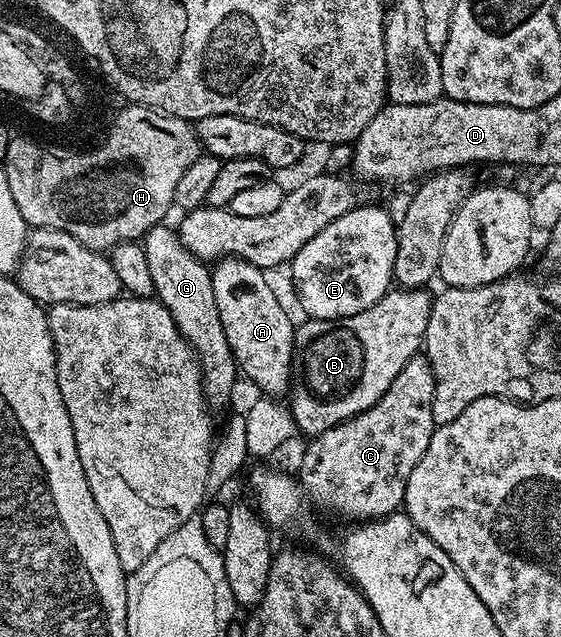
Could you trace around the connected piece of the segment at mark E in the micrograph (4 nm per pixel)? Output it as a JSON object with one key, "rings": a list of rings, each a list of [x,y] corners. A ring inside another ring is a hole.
{"rings":[[[350,207],[308,240],[292,258],[293,284],[302,310],[317,320],[340,322],[375,306],[394,283],[396,253],[397,225],[389,217],[388,207]]]}

